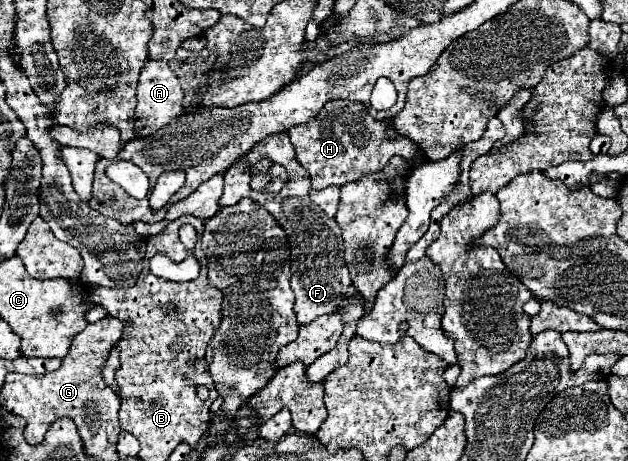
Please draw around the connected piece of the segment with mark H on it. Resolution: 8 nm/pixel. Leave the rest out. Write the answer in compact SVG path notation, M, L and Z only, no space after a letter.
M332 100L322 112L310 122L290 128L288 136L294 144L298 162L310 172L312 188L322 190L328 186L344 186L354 180L360 180L368 172L380 172L392 156L400 156L410 164L410 170L416 164L418 146L402 136L386 136L388 122L374 120L368 110L358 102Z

